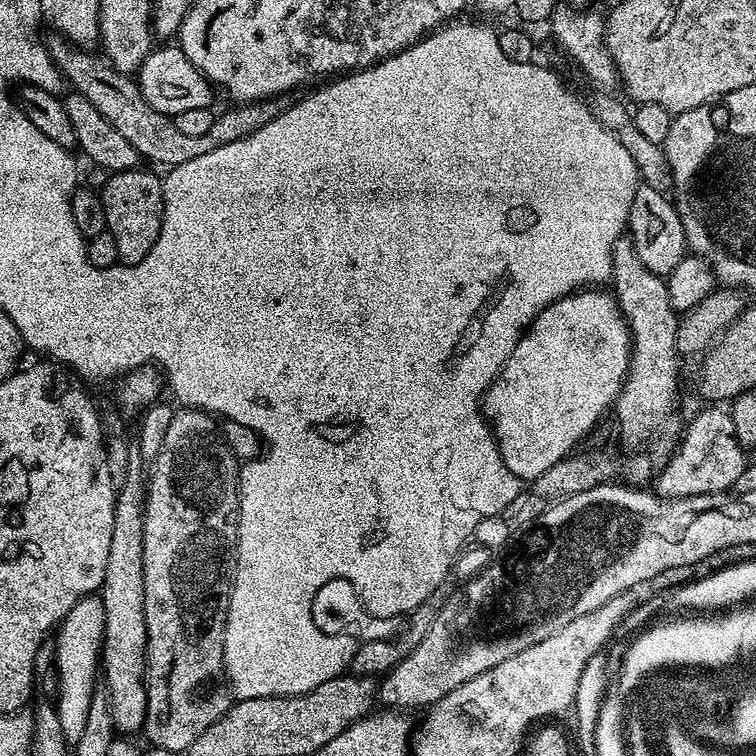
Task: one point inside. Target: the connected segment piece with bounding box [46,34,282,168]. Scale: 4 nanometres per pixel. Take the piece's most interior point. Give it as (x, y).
(155, 136)

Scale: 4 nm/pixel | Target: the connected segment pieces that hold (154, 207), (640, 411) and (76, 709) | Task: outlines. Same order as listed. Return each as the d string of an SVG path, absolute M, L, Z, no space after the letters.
M137 166L125 172L114 172L106 182L106 186L99 189L100 201L106 210L107 232L114 234L114 243L118 246L118 261L122 264L137 264L150 254L154 242L158 242L158 234L162 230L164 217L164 185L161 177L152 172L143 172L143 167Z
M631 239L616 241L612 251L610 288L632 333L628 375L624 377L624 388L614 405L614 416L616 412L616 420L620 423L620 438L632 451L628 461L625 464L623 461L622 476L629 485L648 486L653 483L658 470L667 464L682 435L682 420L680 424L678 417L668 416L676 400L676 383L680 380L682 360L676 347L680 316L670 302L667 279L642 266L642 258L638 258Z
M99 595L84 596L66 614L54 636L56 674L58 677L58 699L55 701L58 718L62 722L62 734L66 734L69 745L74 746L82 738L86 717L90 711L92 690L98 680L98 665L102 660L104 638L104 608Z

